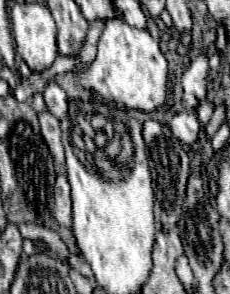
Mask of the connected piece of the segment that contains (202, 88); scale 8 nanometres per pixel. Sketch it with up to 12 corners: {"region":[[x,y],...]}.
{"region":[[206,49],[182,75],[182,105],[194,109],[208,93]]}

